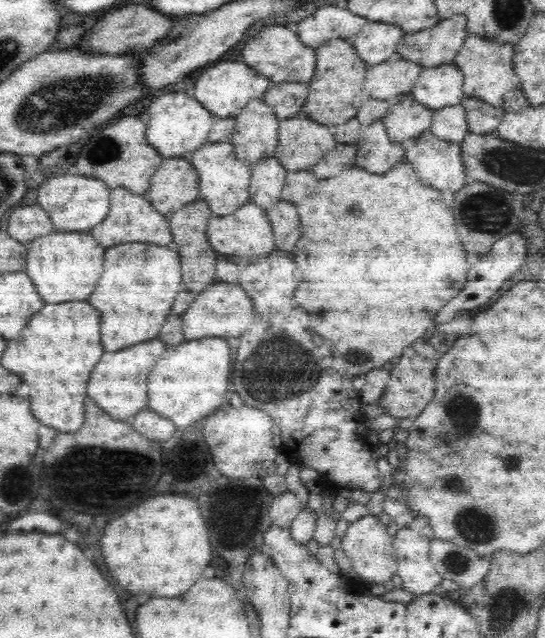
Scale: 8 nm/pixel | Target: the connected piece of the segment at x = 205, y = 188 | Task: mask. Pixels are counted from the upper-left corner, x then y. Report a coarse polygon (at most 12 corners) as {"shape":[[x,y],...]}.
{"shape":[[231,143],[193,151],[199,197],[212,216],[250,202],[250,168]]}

